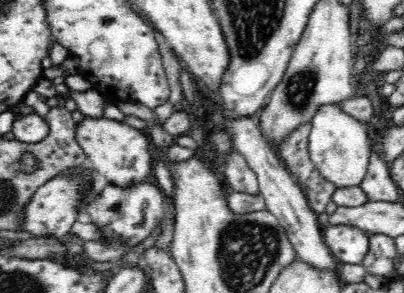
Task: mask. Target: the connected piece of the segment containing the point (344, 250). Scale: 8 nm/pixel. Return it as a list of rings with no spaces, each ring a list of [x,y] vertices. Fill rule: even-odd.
[[[354,225],[322,227],[325,245],[338,263],[364,265],[370,253],[369,235]]]

